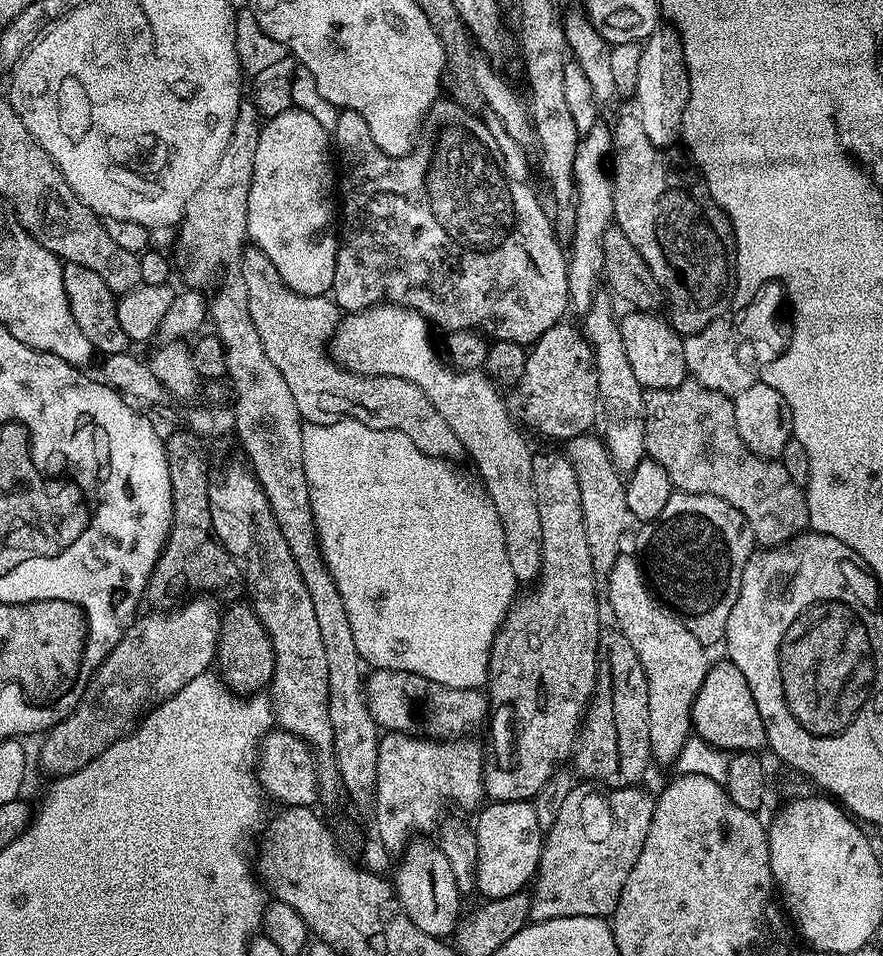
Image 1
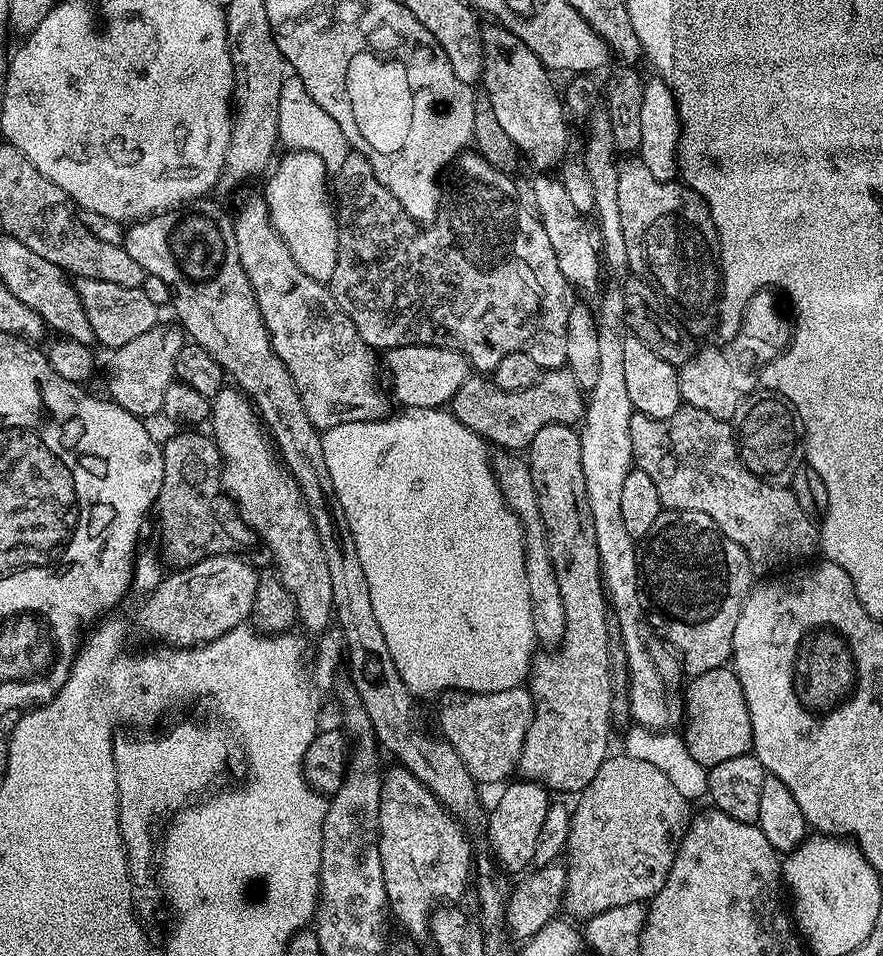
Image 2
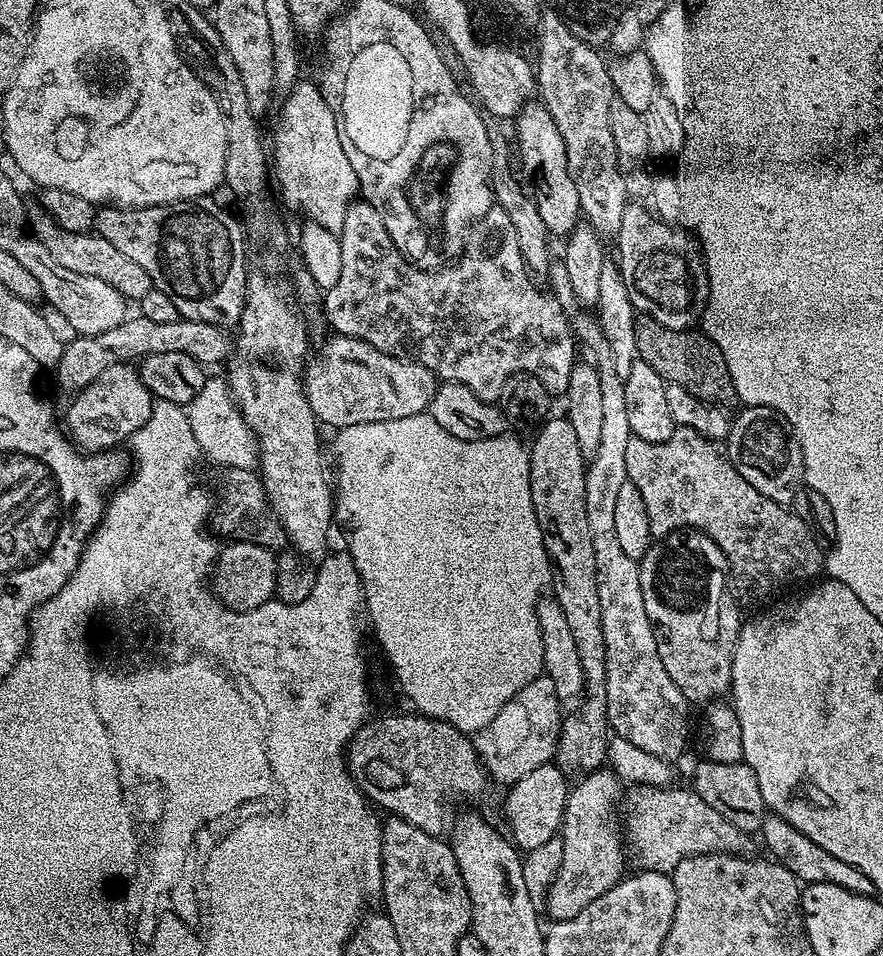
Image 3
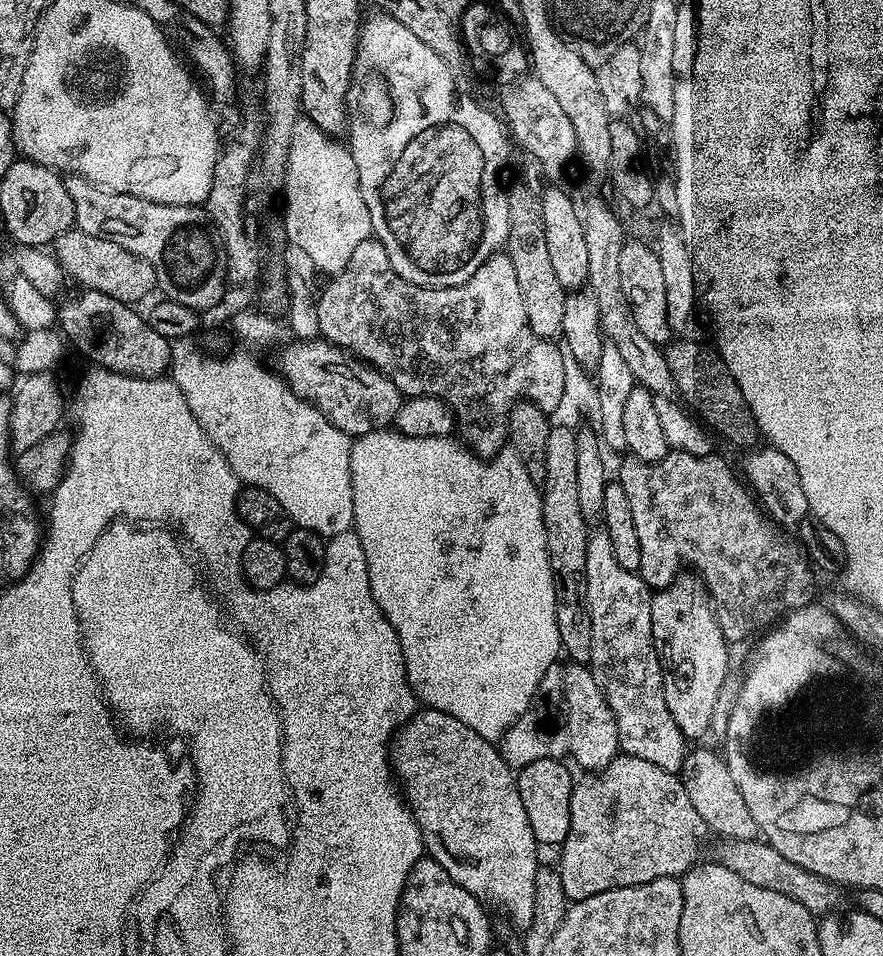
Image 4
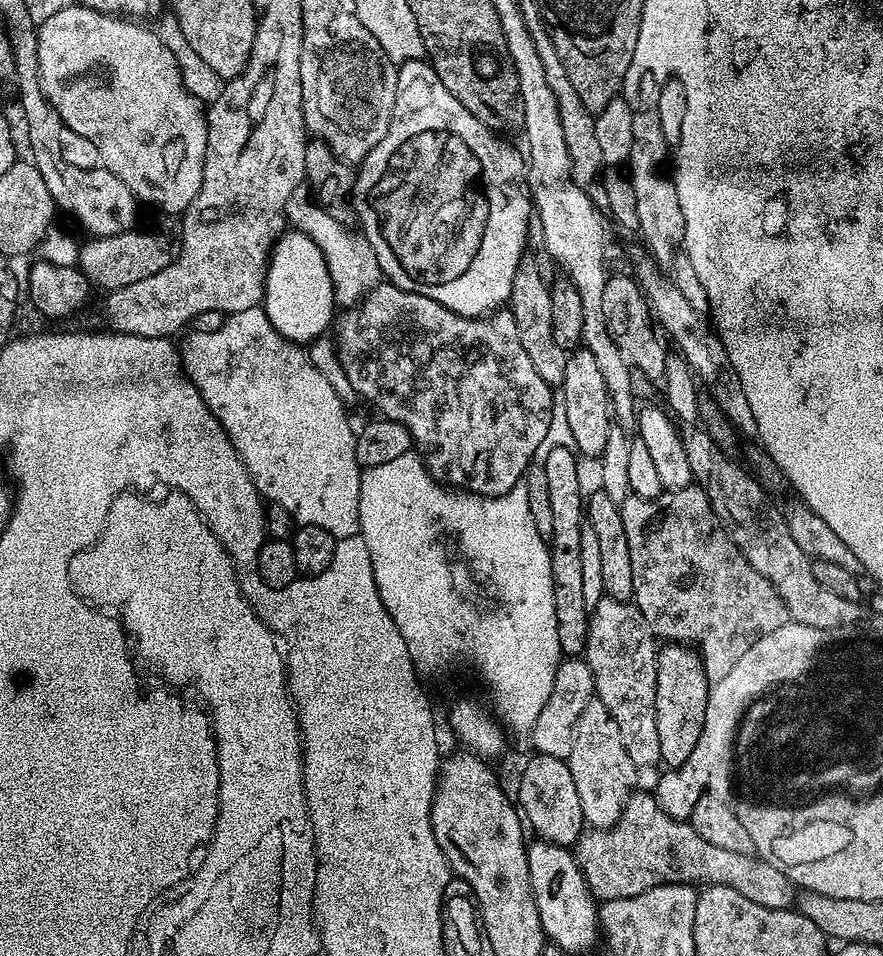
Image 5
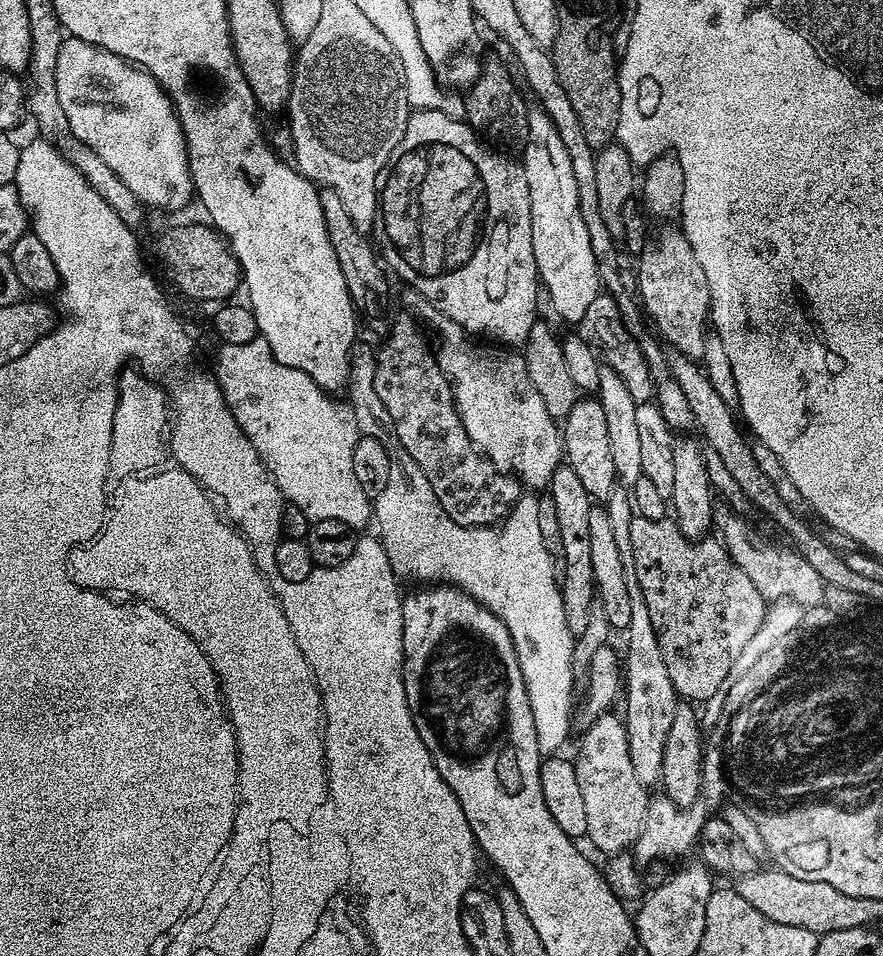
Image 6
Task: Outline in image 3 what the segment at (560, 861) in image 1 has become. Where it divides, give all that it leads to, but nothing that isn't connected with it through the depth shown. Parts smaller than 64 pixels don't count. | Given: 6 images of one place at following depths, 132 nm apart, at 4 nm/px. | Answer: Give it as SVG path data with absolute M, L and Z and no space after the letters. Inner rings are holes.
M636 784L627 789L622 800L622 835L627 851L640 863L643 871L670 874L682 858L701 856L707 852L732 852L736 856L751 857L756 848L753 833L738 830L713 810L691 787L656 787Z

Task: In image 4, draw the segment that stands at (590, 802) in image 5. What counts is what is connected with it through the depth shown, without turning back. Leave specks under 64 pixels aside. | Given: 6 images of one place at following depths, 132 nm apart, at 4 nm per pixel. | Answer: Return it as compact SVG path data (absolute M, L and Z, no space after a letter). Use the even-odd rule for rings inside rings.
M568 662L564 669L564 717L568 735L568 756L576 759L577 769L585 768L585 773L595 774L606 767L621 751L618 725L610 706L594 682L594 674L588 664Z

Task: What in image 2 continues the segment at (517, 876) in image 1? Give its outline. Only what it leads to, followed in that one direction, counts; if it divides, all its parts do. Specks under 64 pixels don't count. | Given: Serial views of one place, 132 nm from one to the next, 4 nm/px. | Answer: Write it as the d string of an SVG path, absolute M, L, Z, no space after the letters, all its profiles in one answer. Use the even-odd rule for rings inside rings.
M520 778L517 781L517 784L509 783L503 789L505 792L497 798L492 813L489 816L487 813L486 828L488 824L488 844L497 862L508 872L523 873L532 864L534 846L538 843L538 834L550 803L550 792L534 780Z

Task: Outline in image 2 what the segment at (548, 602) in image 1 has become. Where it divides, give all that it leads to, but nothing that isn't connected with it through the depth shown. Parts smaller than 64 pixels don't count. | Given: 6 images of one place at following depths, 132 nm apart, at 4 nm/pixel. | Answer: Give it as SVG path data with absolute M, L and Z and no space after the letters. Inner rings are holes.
M570 424L542 426L542 430L534 434L534 442L526 449L526 463L534 482L536 505L542 514L554 574L558 574L562 606L566 606L566 634L559 648L541 651L532 661L530 691L536 713L532 715L530 730L526 730L518 772L523 779L534 780L553 793L579 794L592 781L594 774L598 774L598 766L608 759L608 735L612 732L612 656L608 653L610 609L608 597L604 595L604 580L600 577L594 518L590 518L590 502L586 498L586 474L582 474L579 431Z

